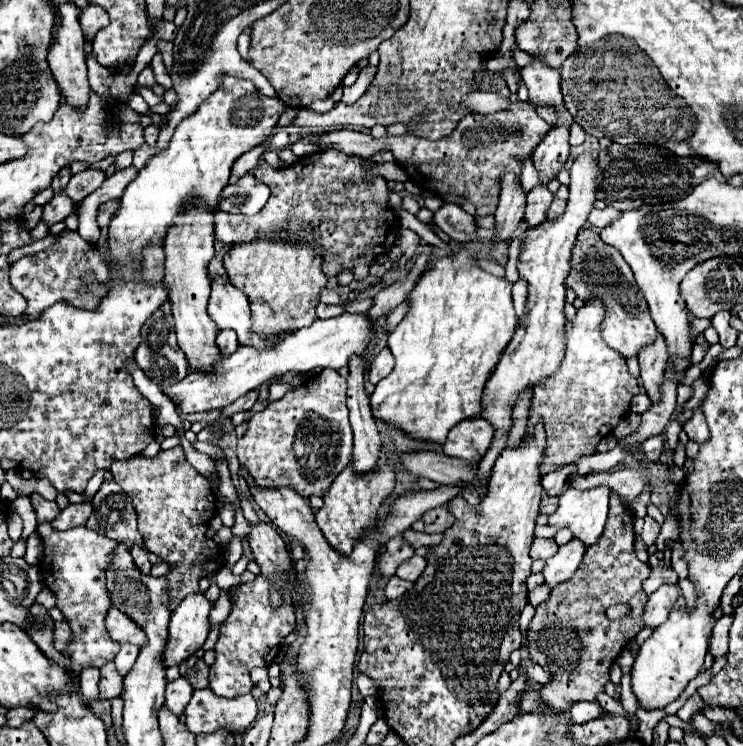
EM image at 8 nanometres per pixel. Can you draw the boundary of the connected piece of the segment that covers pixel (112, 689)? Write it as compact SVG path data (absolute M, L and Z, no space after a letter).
M109 662L105 664L105 668L101 668L101 678L99 678L99 694L105 700L111 700L115 696L121 694L123 688L123 676L115 670L115 664Z

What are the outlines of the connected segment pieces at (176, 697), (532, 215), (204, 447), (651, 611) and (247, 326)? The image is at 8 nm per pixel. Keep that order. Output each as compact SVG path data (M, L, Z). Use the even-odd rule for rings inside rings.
M177 678L173 682L167 684L167 692L165 692L165 706L175 714L175 716L181 716L185 706L189 704L191 700L191 694L193 694L193 686L185 680L185 678Z
M537 184L527 194L527 210L525 210L525 222L533 228L545 222L545 212L553 200L553 194L545 184Z
M196 440L195 442L193 442L193 447L197 451L205 453L213 458L226 460L223 450L211 443L199 442L198 440Z
M661 586L657 592L653 592L649 596L645 612L643 612L645 626L651 626L651 628L661 626L667 620L679 594L681 594L681 590L677 586Z
M223 280L211 282L211 298L207 312L219 330L235 330L241 346L265 350L277 342L277 338L261 338L257 336L257 332L253 332L249 300L233 284L225 284Z

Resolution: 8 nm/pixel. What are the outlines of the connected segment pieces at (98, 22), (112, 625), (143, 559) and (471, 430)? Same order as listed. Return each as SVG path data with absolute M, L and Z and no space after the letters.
M87 6L81 10L81 16L79 16L79 24L83 28L83 34L85 38L91 42L93 36L105 28L109 24L109 14L101 8L101 6Z
M111 608L107 612L105 628L107 628L109 636L119 644L123 644L123 642L131 642L137 646L145 644L145 632L141 632L141 628L137 628L137 624L133 624L133 620L129 620L117 608Z
M133 546L133 548L131 548L131 554L133 554L133 560L135 560L135 566L137 566L143 574L149 574L149 570L151 570L149 552L147 552L143 546Z
M467 418L459 422L447 436L443 444L443 452L447 456L463 458L463 460L477 460L489 450L493 440L493 428L483 418Z

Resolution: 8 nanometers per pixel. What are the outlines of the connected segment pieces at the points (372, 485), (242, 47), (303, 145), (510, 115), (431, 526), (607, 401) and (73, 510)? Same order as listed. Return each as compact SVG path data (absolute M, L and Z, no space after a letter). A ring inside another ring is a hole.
M381 446L379 462L373 470L357 474L351 464L347 468L343 468L343 472L333 480L333 484L325 492L323 508L317 510L317 514L315 514L315 520L317 520L323 536L327 538L327 542L335 550L339 550L343 554L349 554L353 550L353 544L355 544L357 536L365 528L371 528L375 524L377 508L391 494L393 488L395 488L395 472L393 472L393 468L387 460L385 446Z
M247 27L239 36L237 41L237 49L244 60L247 60L247 54L250 46L251 27Z
M306 135L305 138L300 138L295 144L292 144L290 149L297 157L309 156L319 150L317 138L318 135Z
M515 102L507 112L479 116L467 114L461 118L457 128L441 138L441 140L427 140L413 136L407 132L403 136L381 136L373 138L365 132L355 130L335 130L323 132L319 136L321 148L335 148L349 156L371 158L377 152L389 150L395 156L395 162L407 172L409 180L413 180L423 192L443 198L445 194L467 198L479 216L493 214L499 204L499 174L503 170L521 172L521 162L533 154L539 140L551 126L543 122L531 104Z
M439 506L439 508L425 512L425 516L421 516L417 522L413 522L411 530L435 534L435 532L445 532L451 524L453 524L453 516L449 514L447 506Z
M591 300L577 310L575 320L565 328L565 340L569 340L569 344L557 376L547 378L541 386L533 388L525 436L533 434L537 422L543 422L547 448L543 452L541 474L575 462L585 454L593 454L597 444L609 436L627 414L631 398L639 394L639 382L629 374L625 358L613 352L601 338L599 324L603 318L605 306L601 300Z
M81 502L81 504L69 504L65 510L61 510L61 514L51 522L53 528L57 530L67 530L73 526L81 526L87 522L89 514L93 512L91 502Z

